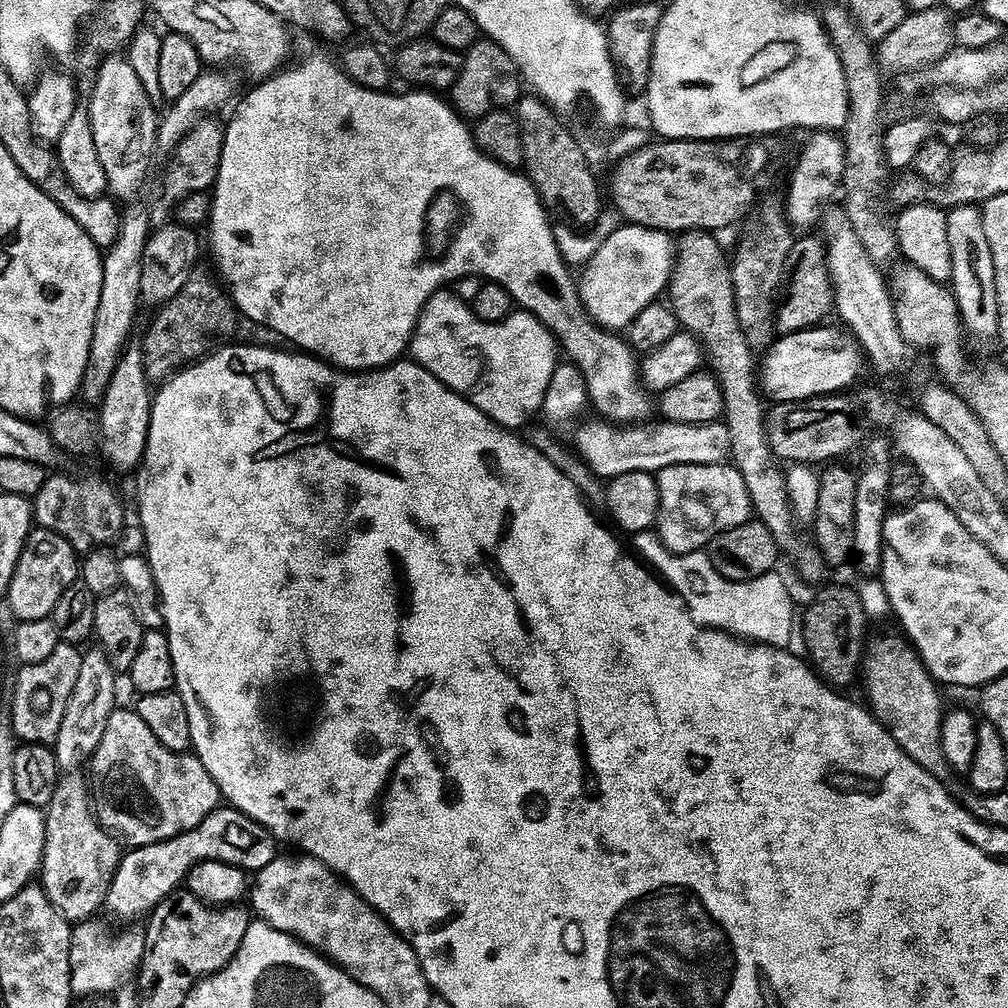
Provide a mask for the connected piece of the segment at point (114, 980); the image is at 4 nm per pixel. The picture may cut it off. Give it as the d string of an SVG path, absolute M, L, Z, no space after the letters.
M98 920L83 921L73 927L70 944L70 972L73 995L80 998L98 998L113 995L124 986L139 969L145 956L147 929L140 924L118 935L117 938L102 936Z

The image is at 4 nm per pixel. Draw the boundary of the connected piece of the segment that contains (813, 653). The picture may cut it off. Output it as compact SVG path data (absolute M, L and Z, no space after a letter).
M832 584L829 588L821 587L816 601L802 612L802 632L804 628L804 644L808 647L806 653L817 673L831 687L837 690L848 690L852 683L857 683L862 672L866 655L866 645L869 643L868 624L870 617L862 606L862 598L855 587L847 588L844 584Z

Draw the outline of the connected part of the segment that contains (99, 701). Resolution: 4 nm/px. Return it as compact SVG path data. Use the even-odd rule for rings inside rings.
M88 650L83 658L81 677L74 686L73 697L66 706L65 717L62 720L62 727L54 745L56 760L59 769L66 774L72 774L89 763L93 753L101 745L102 736L109 718L117 709L116 696L118 694L117 671L112 667L110 659L100 651Z

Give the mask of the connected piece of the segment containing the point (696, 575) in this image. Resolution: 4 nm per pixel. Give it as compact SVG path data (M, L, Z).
M655 531L635 533L634 540L636 540L637 550L635 549L635 551L638 553L639 559L651 565L662 577L664 583L683 598L691 616L704 628L722 631L729 636L735 636L737 639L744 639L751 643L768 644L772 648L787 649L791 645L788 643L792 640L792 631L795 628L797 631L798 628L798 612L792 609L792 592L788 589L787 582L780 577L779 571L771 572L745 584L739 584L733 580L722 578L722 574L718 574L718 570L714 570L712 559L703 551L678 556L663 544Z

